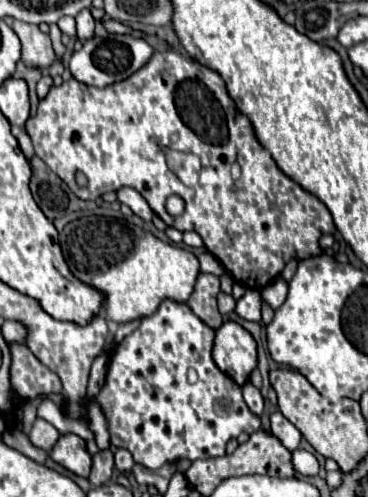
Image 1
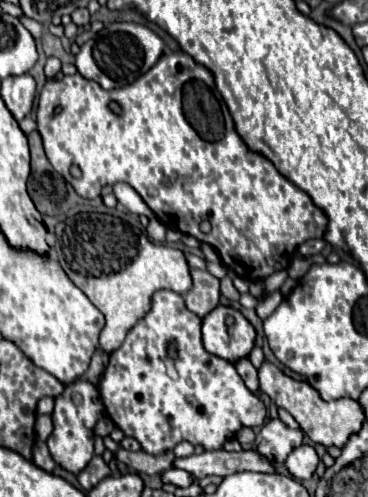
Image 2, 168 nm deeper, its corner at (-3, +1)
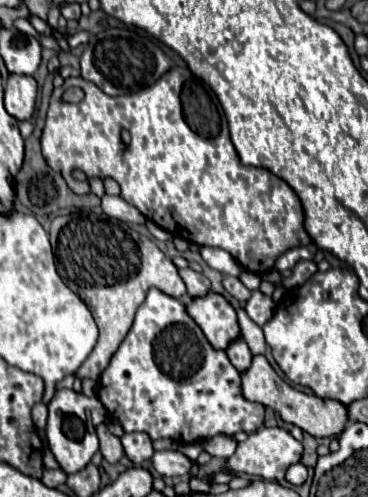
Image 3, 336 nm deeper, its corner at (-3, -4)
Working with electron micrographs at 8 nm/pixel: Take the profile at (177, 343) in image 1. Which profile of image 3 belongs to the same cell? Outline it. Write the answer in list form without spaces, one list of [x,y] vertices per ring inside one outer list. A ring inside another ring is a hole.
[[[150,289],[144,303],[138,307],[134,323],[104,369],[98,381],[98,399],[112,413],[126,433],[144,431],[152,441],[168,437],[176,443],[202,443],[216,435],[234,435],[238,431],[258,431],[264,425],[264,405],[250,403],[242,397],[240,373],[228,361],[226,351],[214,349],[204,337],[196,321],[186,313],[178,299]]]

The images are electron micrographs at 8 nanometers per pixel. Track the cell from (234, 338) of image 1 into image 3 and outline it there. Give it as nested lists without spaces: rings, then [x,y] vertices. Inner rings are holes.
[[[210,291],[208,297],[190,299],[186,311],[200,325],[214,349],[226,349],[240,335],[234,307],[218,293]]]

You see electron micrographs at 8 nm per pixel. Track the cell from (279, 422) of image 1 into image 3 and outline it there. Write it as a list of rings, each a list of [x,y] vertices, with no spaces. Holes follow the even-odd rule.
[[[262,427],[262,429],[254,431],[254,433],[250,433],[246,441],[238,443],[236,453],[226,459],[226,469],[228,471],[248,473],[248,475],[262,477],[262,479],[268,479],[268,481],[280,481],[280,479],[284,479],[286,469],[300,461],[302,451],[304,451],[302,443],[296,441],[286,429]]]

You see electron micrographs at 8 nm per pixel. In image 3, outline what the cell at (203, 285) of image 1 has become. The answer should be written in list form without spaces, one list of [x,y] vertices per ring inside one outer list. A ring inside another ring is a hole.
[[[188,267],[180,269],[178,273],[180,273],[182,281],[186,283],[190,297],[202,297],[202,295],[206,295],[210,291],[210,281],[202,273],[196,273],[196,271],[188,269]]]

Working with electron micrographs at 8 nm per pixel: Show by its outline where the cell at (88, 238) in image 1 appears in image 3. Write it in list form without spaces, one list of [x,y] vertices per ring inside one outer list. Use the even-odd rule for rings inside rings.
[[[82,209],[70,215],[60,215],[50,225],[50,243],[56,257],[56,271],[62,281],[88,305],[100,337],[90,357],[80,365],[76,377],[98,381],[108,361],[120,347],[134,313],[142,305],[150,287],[168,293],[170,297],[186,295],[186,285],[174,263],[148,239],[134,231],[128,223],[110,219],[100,209]]]

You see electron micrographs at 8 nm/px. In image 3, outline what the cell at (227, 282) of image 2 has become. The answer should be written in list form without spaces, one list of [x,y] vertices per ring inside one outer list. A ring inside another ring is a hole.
[[[226,275],[224,277],[224,289],[236,297],[238,301],[246,301],[250,297],[250,291],[244,287],[244,283],[238,279],[238,277],[232,277],[232,275]]]

